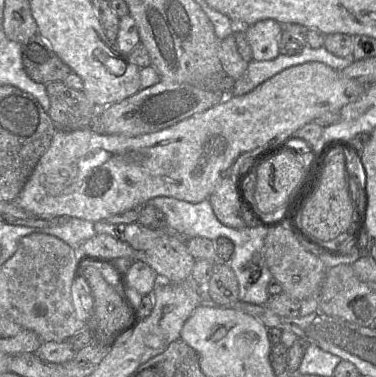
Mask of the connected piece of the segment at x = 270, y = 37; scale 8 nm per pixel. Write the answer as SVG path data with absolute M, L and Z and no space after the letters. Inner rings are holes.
M266 19L243 28L252 49L253 60L273 60L280 54L278 40L282 29L277 21Z

